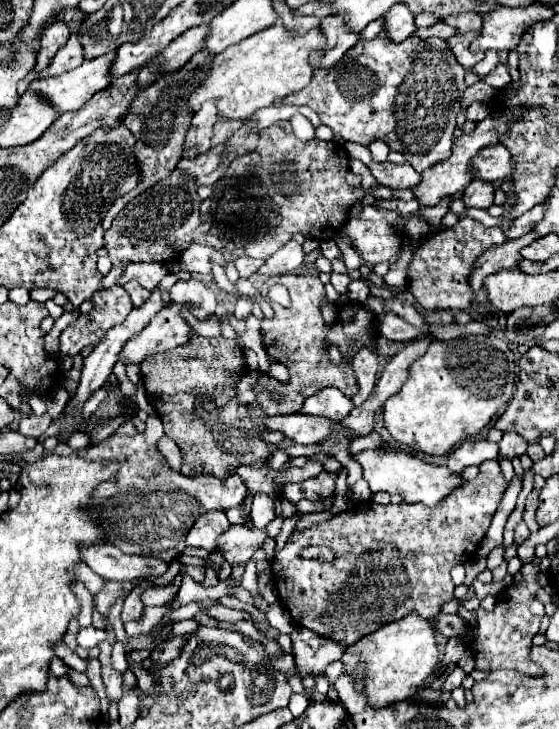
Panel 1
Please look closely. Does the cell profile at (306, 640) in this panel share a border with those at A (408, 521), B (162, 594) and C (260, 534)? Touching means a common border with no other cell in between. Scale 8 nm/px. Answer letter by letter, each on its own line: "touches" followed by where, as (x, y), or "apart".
A: touches (321, 635)
B: apart
C: apart

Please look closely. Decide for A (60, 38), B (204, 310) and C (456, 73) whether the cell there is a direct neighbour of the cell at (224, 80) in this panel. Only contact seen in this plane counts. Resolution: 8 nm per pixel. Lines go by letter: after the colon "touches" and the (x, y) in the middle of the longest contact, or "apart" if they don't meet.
A: apart
B: apart
C: touches (302, 87)

